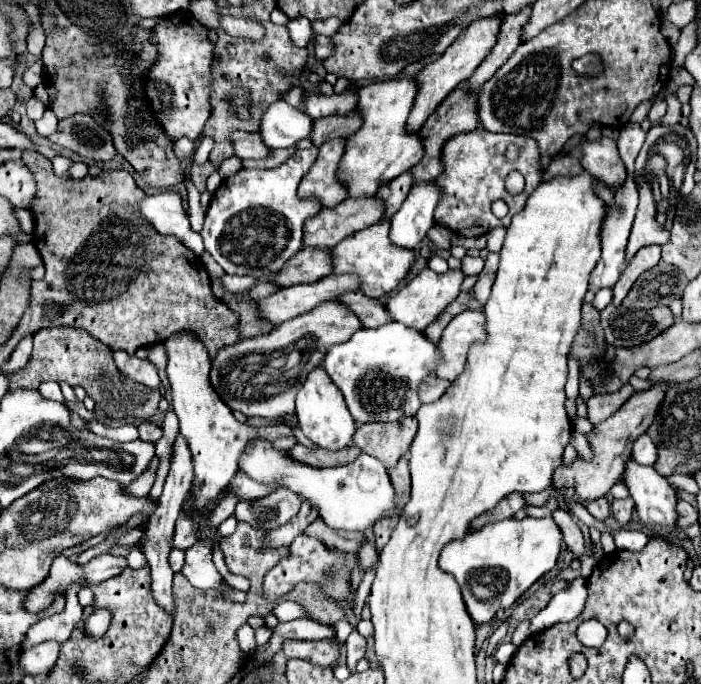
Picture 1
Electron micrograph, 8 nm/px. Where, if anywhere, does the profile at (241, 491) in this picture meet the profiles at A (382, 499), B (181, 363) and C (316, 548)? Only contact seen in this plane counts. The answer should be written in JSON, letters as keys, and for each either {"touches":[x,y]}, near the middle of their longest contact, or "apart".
{"A":{"touches":[256,479]},"B":{"touches":[223,490]},"C":"apart"}

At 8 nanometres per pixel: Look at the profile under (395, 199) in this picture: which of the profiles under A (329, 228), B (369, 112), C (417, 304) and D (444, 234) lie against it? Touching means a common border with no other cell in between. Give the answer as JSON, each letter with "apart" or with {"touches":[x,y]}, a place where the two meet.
{"A":{"touches":[385,204]},"B":{"touches":[391,179]},"C":"apart","D":"apart"}

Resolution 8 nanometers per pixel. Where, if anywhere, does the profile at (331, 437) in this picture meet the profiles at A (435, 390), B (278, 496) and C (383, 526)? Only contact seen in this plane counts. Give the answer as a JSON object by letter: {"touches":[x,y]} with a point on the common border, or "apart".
{"A":"apart","B":"apart","C":"apart"}

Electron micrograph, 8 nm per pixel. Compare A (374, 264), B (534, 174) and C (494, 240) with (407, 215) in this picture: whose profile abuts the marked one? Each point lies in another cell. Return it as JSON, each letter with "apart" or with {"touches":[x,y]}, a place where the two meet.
{"A":{"touches":[396,243]},"B":{"touches":[439,200]},"C":"apart"}

